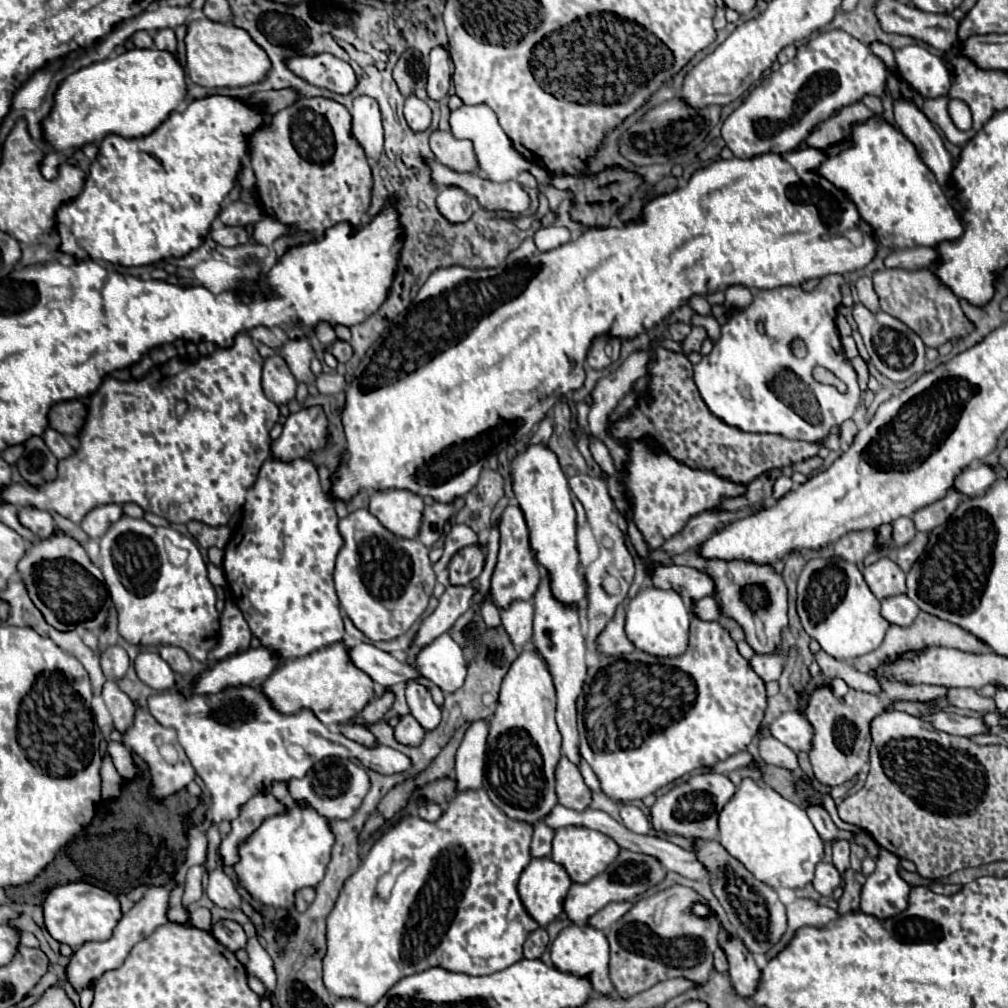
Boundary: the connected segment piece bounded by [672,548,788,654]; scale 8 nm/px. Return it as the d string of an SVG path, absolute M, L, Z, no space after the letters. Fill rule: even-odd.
M698 550L674 554L674 564L692 566L706 572L714 580L714 598L720 614L734 620L746 636L746 642L756 654L770 654L782 646L782 632L788 628L788 590L784 578L770 564L756 564L750 560L708 560Z

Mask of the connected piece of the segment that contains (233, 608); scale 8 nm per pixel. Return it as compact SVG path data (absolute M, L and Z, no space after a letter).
M226 602L226 610L220 616L220 634L222 640L218 642L218 646L210 652L210 662L218 662L230 654L238 654L242 650L250 648L250 640L252 640L252 632L250 626L244 618L244 614L240 612L240 608L232 602Z

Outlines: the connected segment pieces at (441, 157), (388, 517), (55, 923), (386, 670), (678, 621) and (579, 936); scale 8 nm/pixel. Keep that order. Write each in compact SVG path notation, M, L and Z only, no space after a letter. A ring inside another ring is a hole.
M434 130L430 134L430 148L438 162L444 166L450 166L458 172L472 172L478 168L478 162L474 158L472 142L470 140L458 140L452 136L452 132Z
M408 490L374 492L370 498L370 512L394 536L412 540L418 538L422 526L424 500Z
M70 882L64 886L56 886L44 900L44 924L50 936L70 948L78 948L84 942L98 942L112 936L116 924L122 918L118 898L88 882Z
M356 644L348 650L352 664L366 672L378 686L394 686L398 682L406 682L406 680L414 680L426 688L430 688L430 680L424 678L414 666L398 662L394 656L390 656L388 652L378 650L372 644Z
M642 588L630 602L626 610L626 634L632 644L654 656L680 656L688 646L688 626L690 626L690 608L684 604L682 596L676 590L660 588Z
M572 924L558 934L558 938L552 944L550 954L552 954L552 962L554 962L556 970L574 974L580 978L588 978L596 992L600 992L602 996L612 996L614 984L610 980L610 948L608 948L608 940L606 940L604 932L594 930L586 924L582 924L582 926Z

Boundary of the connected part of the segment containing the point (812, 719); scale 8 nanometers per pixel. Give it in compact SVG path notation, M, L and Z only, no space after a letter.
M880 680L882 684L882 694L880 696L870 696L866 692L858 692L858 690L848 690L848 694L844 696L844 702L840 698L836 698L832 694L832 688L828 686L822 686L822 688L816 688L812 694L810 694L810 702L808 702L808 708L806 708L806 718L814 730L814 736L812 736L812 744L810 744L810 752L808 752L808 758L810 758L810 764L812 764L812 770L814 770L814 778L824 784L824 786L840 786L844 782L848 782L850 778L854 778L866 764L868 764L868 750L870 750L870 718L878 716L884 712L884 706L888 706L890 702L894 700L936 700L936 698L944 698L946 696L946 688L942 686L902 686L898 682L886 682L886 680Z

